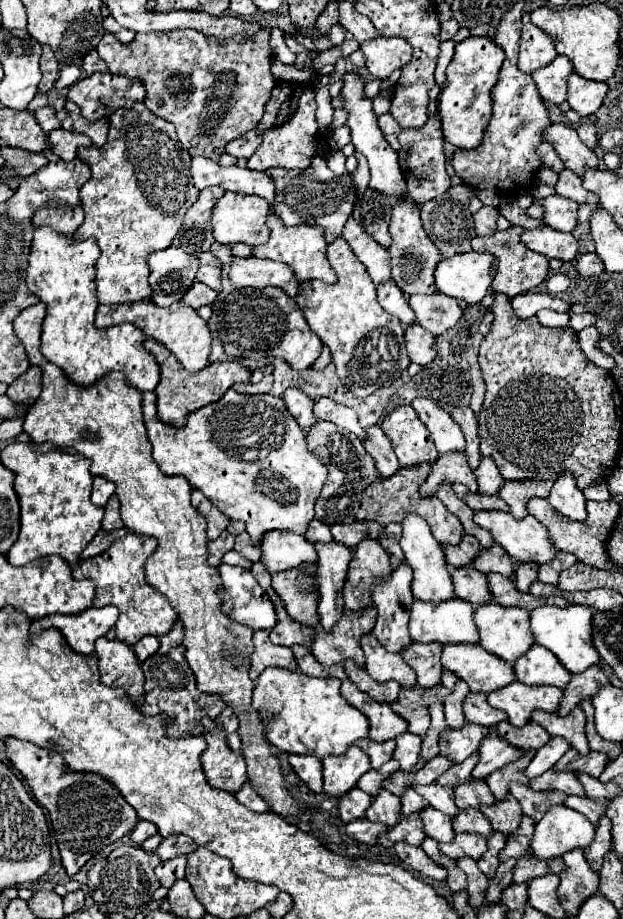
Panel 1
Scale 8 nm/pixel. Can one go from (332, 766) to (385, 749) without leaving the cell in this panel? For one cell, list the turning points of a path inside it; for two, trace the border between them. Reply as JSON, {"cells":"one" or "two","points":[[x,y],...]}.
{"cells":"two","points":[[357,744],[370,756],[371,768]]}

